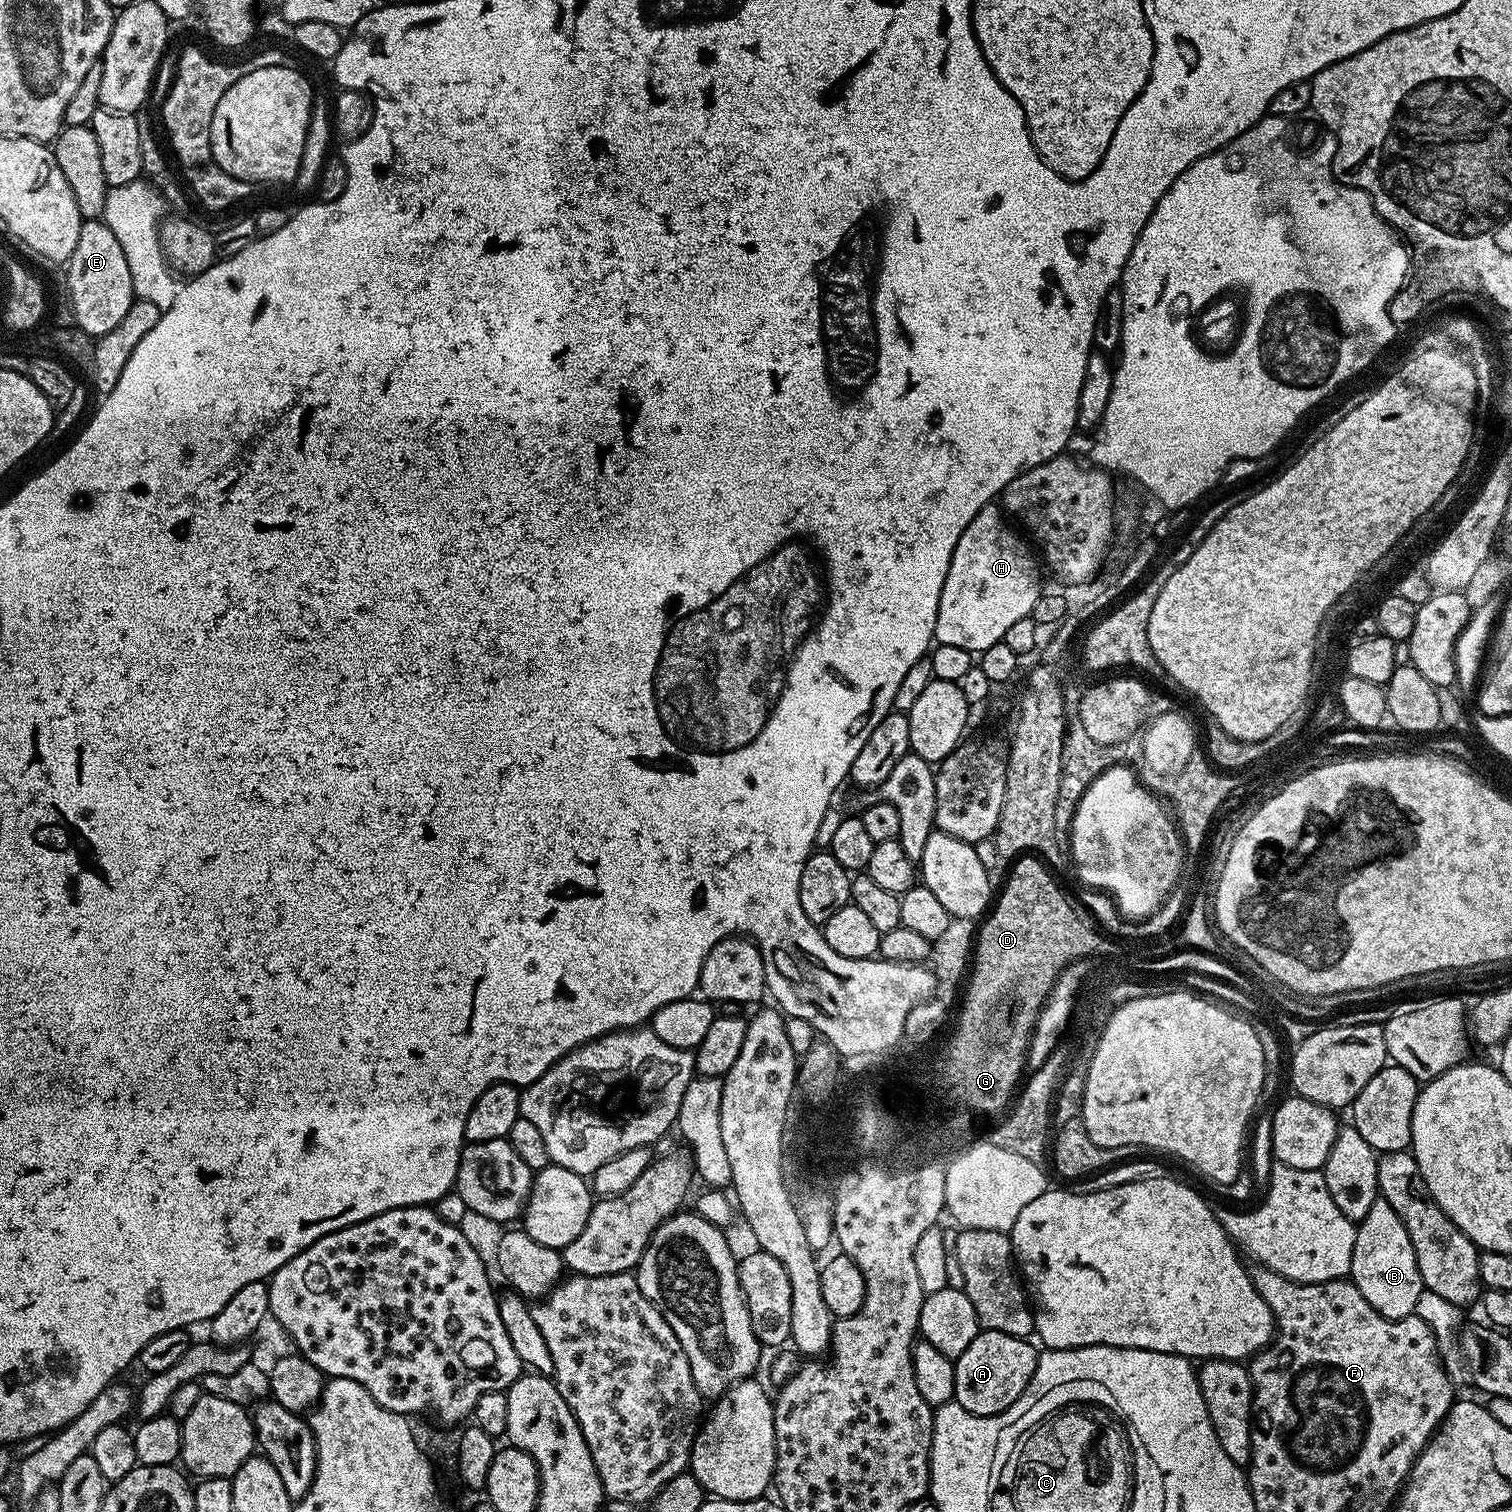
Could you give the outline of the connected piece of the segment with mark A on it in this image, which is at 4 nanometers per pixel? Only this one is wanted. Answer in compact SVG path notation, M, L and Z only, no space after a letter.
M981 1330L974 1342L966 1346L962 1355L955 1357L956 1395L955 1403L960 1404L975 1416L997 1416L1020 1397L1036 1369L1038 1348L1027 1339Z

